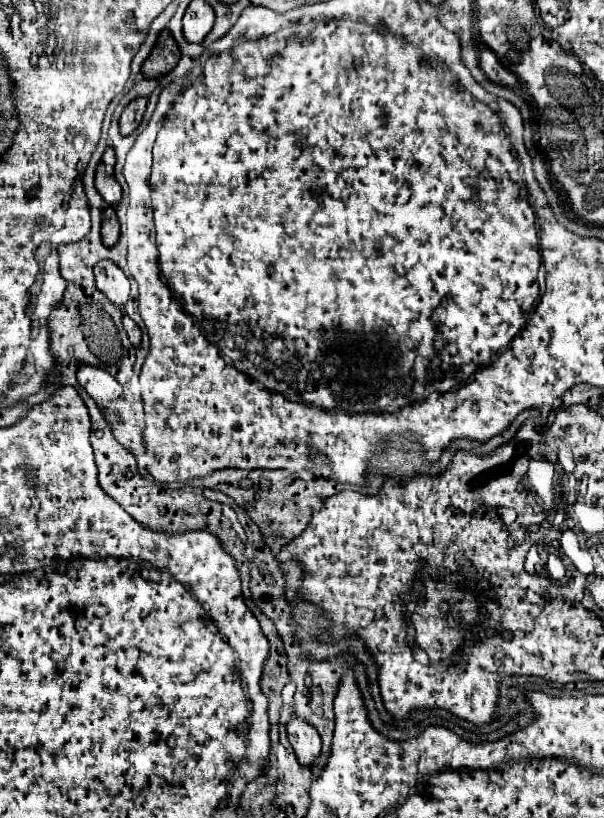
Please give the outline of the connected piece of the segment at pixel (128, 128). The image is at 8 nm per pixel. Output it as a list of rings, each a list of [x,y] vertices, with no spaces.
[[[135,98],[133,102],[127,104],[127,108],[123,110],[121,120],[119,120],[119,126],[121,126],[123,136],[131,134],[139,126],[139,120],[143,118],[145,108],[147,108],[147,98]]]

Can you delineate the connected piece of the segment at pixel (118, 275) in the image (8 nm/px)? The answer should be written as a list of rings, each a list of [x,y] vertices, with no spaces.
[[[101,260],[95,264],[93,272],[97,288],[103,290],[117,308],[123,308],[129,300],[129,278],[123,274],[123,270],[113,260]]]

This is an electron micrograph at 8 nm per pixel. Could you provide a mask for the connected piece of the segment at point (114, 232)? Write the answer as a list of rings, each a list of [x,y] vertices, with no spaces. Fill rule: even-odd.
[[[107,206],[101,212],[103,220],[101,220],[101,236],[103,236],[103,244],[107,246],[115,246],[119,240],[119,220],[115,216],[115,208]]]

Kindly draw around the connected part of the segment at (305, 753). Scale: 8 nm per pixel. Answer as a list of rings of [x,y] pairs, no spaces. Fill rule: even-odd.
[[[293,714],[291,720],[287,722],[287,736],[289,736],[289,742],[291,742],[299,762],[313,764],[317,754],[321,752],[319,732],[307,720]]]

